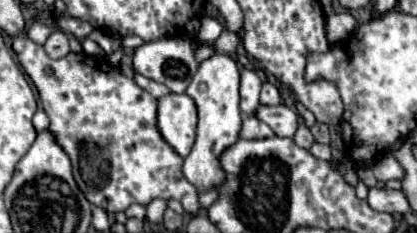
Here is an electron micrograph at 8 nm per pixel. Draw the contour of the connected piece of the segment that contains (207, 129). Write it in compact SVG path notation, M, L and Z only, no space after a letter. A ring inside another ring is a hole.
M215 50L215 54L199 64L199 70L193 82L187 88L187 94L197 104L199 124L197 124L197 140L183 160L183 174L197 190L211 190L223 184L223 170L219 168L219 154L229 148L239 138L241 128L241 110L239 110L239 66L235 58ZM201 84L205 90L201 90Z

